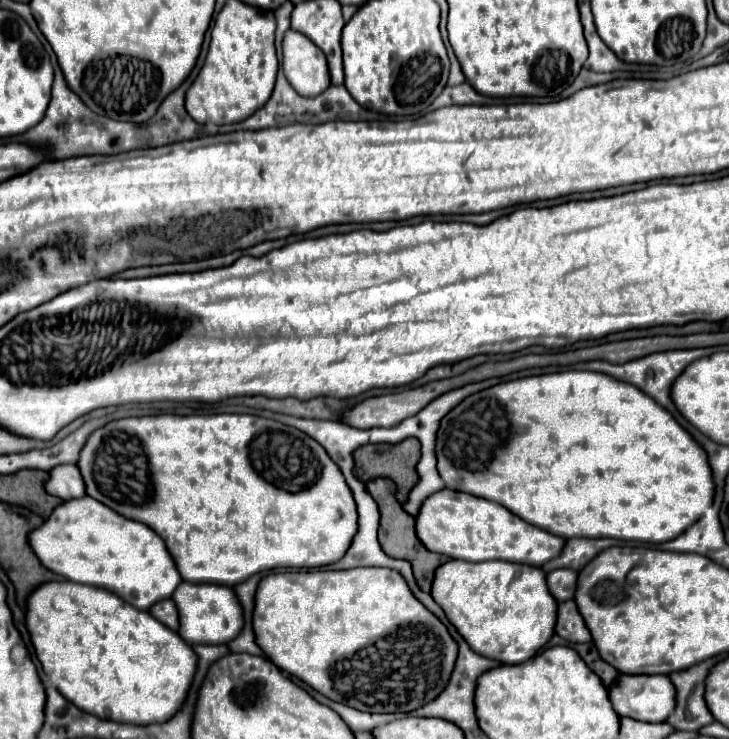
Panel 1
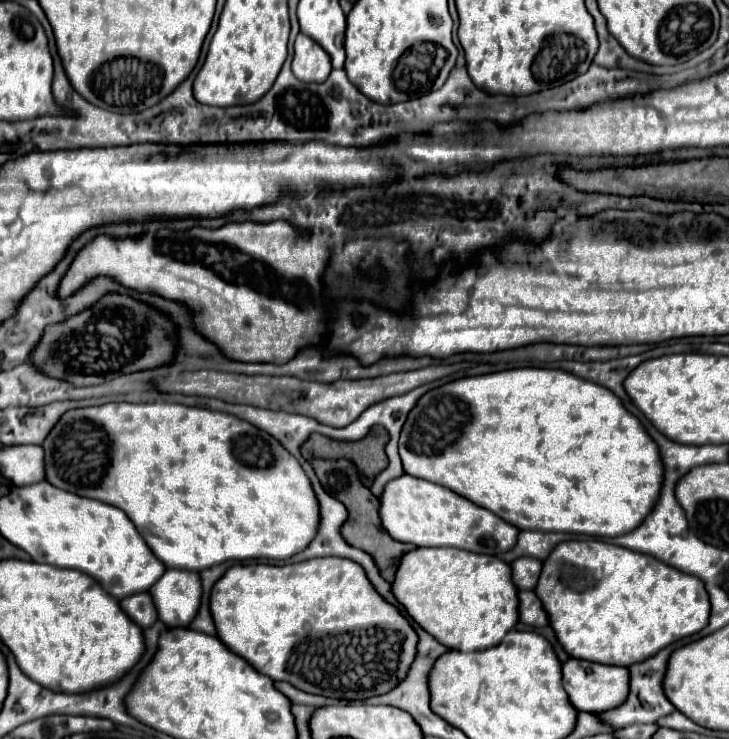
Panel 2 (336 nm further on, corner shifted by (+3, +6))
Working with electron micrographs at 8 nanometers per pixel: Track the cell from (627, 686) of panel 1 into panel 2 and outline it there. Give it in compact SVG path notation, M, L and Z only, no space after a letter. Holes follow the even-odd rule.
M569 658L567 662L561 664L561 672L563 672L563 690L567 692L569 702L581 712L599 714L603 710L611 710L617 704L621 706L621 702L625 702L625 694L629 694L629 670L621 666L605 666L589 660Z

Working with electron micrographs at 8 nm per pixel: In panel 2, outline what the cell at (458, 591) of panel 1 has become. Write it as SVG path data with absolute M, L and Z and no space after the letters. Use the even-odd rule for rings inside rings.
M415 548L403 554L391 584L395 598L407 608L409 616L437 642L451 650L475 652L497 646L517 624L517 588L511 582L511 568L497 556L475 554L459 548Z

